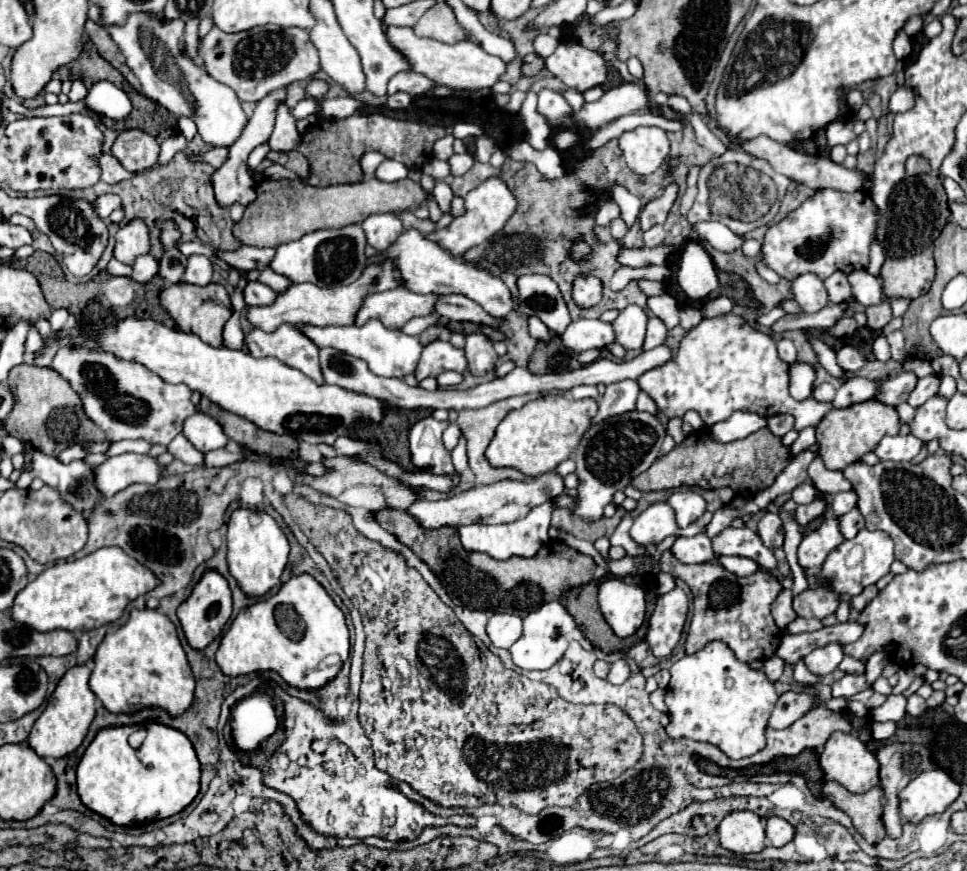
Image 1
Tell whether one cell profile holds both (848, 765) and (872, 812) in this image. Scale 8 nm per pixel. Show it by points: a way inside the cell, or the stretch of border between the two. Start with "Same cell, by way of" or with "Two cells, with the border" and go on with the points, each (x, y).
Two cells, with the border (825, 781), (836, 781), (854, 794), (863, 794), (879, 785)

